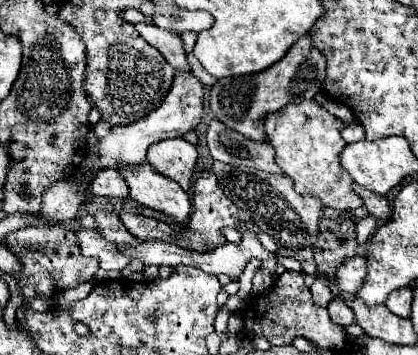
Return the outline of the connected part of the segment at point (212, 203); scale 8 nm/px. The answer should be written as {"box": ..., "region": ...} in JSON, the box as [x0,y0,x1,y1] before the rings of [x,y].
{"box":[120,170,254,250],"region":[[[202,170],[200,176],[194,180],[194,186],[192,186],[192,212],[186,226],[176,224],[176,222],[160,222],[156,218],[146,218],[142,214],[128,214],[128,212],[120,214],[120,220],[126,226],[126,230],[138,240],[156,238],[156,240],[166,240],[166,242],[178,244],[178,246],[188,248],[188,250],[212,250],[218,244],[226,242],[226,238],[222,236],[222,228],[230,227],[246,230],[246,224],[254,224],[254,220],[250,216],[246,216],[244,210],[240,210],[232,200],[228,200],[222,194],[222,190],[220,190],[220,186],[216,182],[216,176],[210,170]]]}

